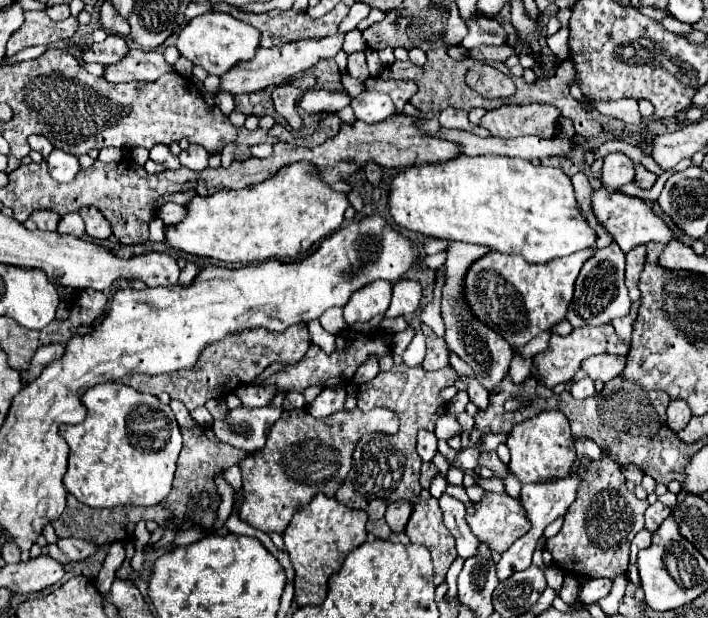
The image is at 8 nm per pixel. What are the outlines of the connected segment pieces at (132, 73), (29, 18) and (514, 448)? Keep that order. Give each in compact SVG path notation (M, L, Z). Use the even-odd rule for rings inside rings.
M131 50L119 64L105 68L105 78L109 82L141 82L157 80L163 74L177 72L175 66L167 64L163 52L159 50Z
M43 10L25 12L23 26L11 34L7 42L7 56L15 56L17 52L37 46L37 44L55 44L59 40L71 38L75 34L75 18L53 22Z
M541 412L517 424L507 438L507 446L511 450L509 470L521 484L537 484L553 478L565 478L567 474L571 474L571 468L575 464L573 436L567 418L561 412Z

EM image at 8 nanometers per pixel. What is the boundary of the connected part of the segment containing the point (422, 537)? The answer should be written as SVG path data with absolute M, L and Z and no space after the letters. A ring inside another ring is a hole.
M437 498L413 504L413 514L405 528L405 534L411 538L411 542L419 542L429 548L435 566L435 584L443 584L451 562L457 558L457 550L453 534L449 534L447 526L443 524Z

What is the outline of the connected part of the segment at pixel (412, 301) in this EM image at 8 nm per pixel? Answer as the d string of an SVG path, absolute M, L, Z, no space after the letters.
M399 280L393 286L393 300L389 310L385 312L387 318L395 316L409 316L419 308L421 300L421 286L415 280Z

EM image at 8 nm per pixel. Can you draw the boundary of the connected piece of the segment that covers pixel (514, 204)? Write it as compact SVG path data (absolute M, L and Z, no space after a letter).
M459 156L439 164L411 166L395 176L389 192L389 206L393 222L401 228L433 238L483 244L503 254L521 254L531 264L545 264L583 248L595 248L597 242L595 230L581 216L571 178L559 168L531 164L523 158Z

